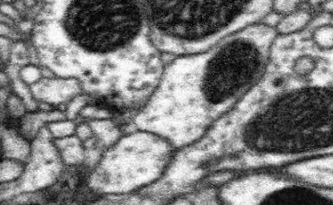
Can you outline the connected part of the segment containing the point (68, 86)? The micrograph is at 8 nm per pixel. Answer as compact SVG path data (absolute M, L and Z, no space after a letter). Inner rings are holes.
M41 77L35 84L30 84L29 89L37 103L46 102L55 108L81 94L81 83L75 78Z

